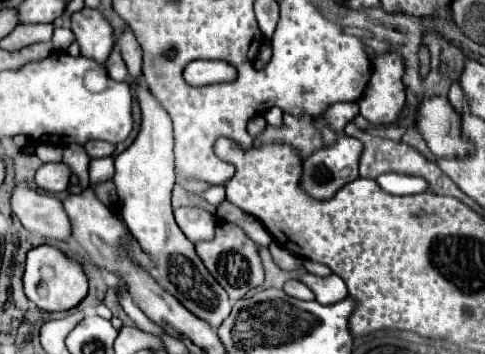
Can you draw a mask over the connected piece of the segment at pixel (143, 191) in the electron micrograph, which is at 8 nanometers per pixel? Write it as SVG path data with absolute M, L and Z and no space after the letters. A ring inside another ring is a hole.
M136 84L136 94L142 108L142 128L132 146L114 160L118 212L126 222L130 234L140 244L140 248L152 258L152 276L158 280L158 284L166 292L176 296L176 300L180 300L180 304L184 304L184 308L188 308L194 316L208 320L212 328L218 328L230 314L232 300L228 298L226 290L214 280L214 276L206 270L206 266L194 250L194 244L178 228L170 206L174 188L172 120L168 112L164 112L162 104L152 96L152 92L144 88L144 84Z

